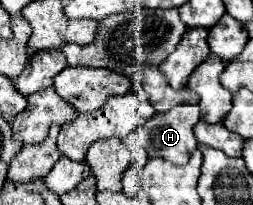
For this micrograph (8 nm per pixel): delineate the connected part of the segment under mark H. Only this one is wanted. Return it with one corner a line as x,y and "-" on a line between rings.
179,104
169,112
155,114
139,132
149,158
163,158
173,164
187,164
191,152
197,148
193,126
201,112
197,104

